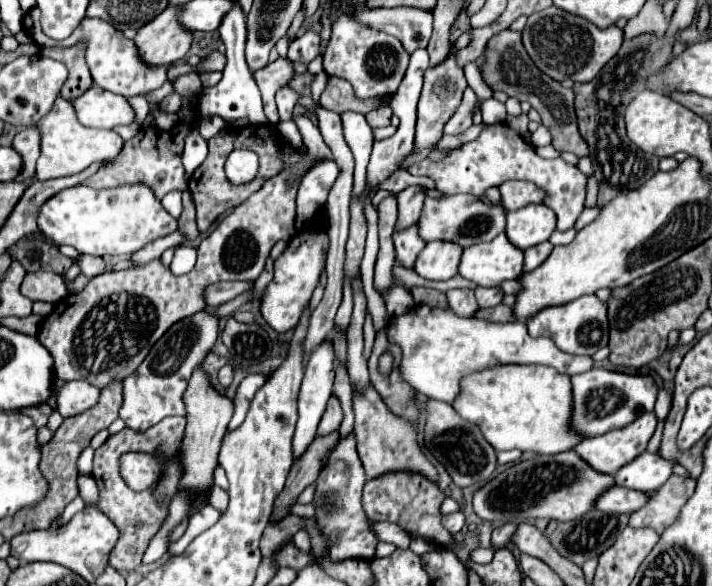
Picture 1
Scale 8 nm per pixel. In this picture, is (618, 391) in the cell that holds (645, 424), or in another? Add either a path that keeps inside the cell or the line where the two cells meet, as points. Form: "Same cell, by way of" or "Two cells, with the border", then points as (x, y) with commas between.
Two cells, with the border (583, 438), (599, 437), (612, 429), (621, 429), (635, 421), (640, 415), (654, 412)

